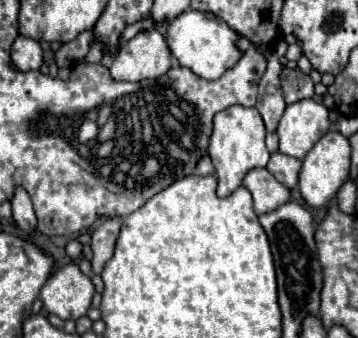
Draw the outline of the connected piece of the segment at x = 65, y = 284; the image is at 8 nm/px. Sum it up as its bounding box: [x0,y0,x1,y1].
[40,263,94,319]

